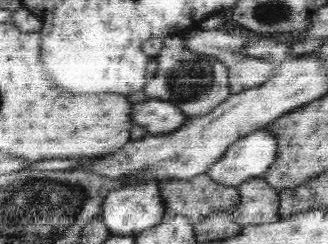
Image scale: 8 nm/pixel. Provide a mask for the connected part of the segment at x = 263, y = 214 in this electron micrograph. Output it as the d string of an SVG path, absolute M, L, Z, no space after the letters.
M263 177L248 179L238 187L241 202L231 214L236 224L259 225L281 219L279 189Z

